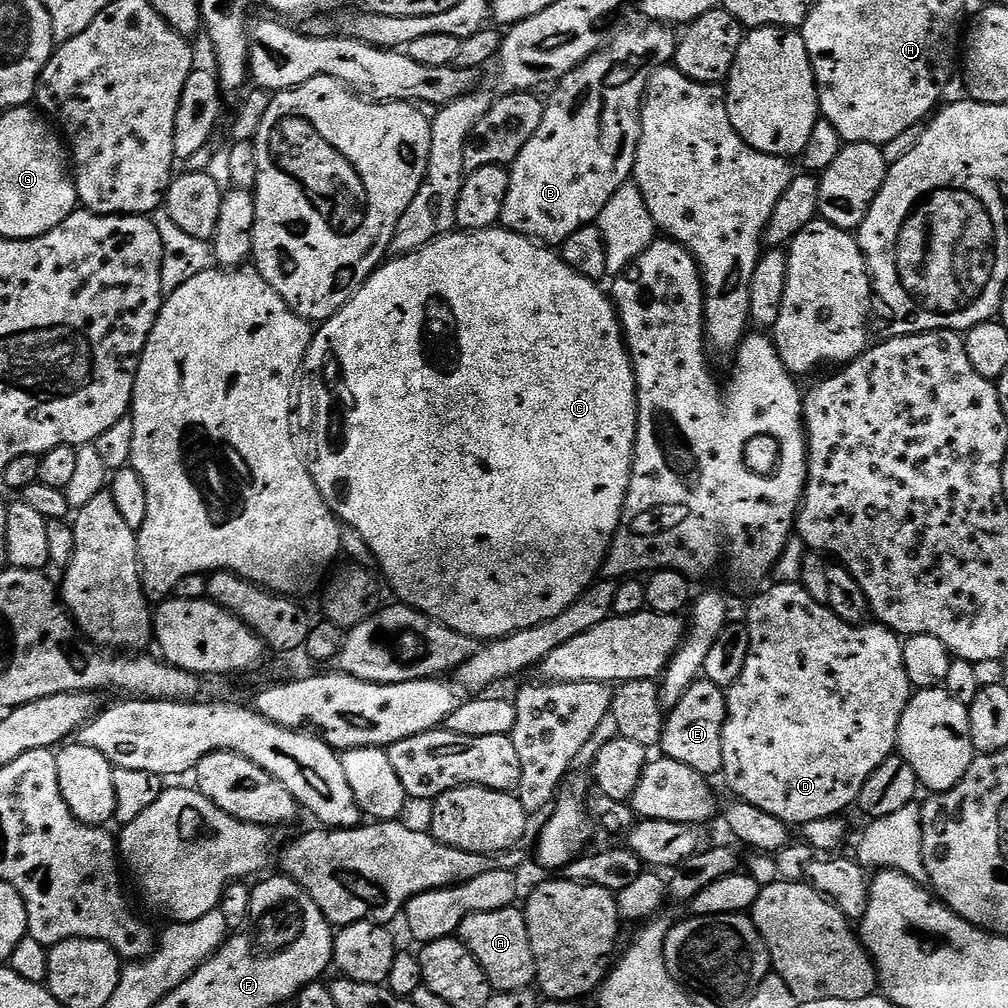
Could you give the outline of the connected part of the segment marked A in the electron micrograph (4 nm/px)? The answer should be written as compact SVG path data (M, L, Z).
M519 907L470 914L460 924L458 938L478 958L478 966L486 974L496 992L523 992L536 984L534 950L526 930L526 918Z

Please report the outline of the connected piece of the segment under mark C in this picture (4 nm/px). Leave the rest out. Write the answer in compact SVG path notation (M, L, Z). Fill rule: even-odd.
M497 226L497 227L495 227L495 228L483 228L483 229L482 229L482 230L478 230L478 231L477 231L477 232L466 232L466 231L463 231L463 230L453 230L453 231L451 231L451 232L449 232L449 233L448 233L448 235L447 235L447 236L439 236L439 238L438 238L438 239L437 239L437 240L435 240L435 241L434 241L434 242L430 242L430 243L429 243L429 244L427 244L427 245L426 245L426 246L422 246L422 247L421 247L421 248L419 248L419 250L417 250L417 252L411 252L411 253L410 253L410 254L406 254L406 255L405 255L405 256L397 256L397 257L395 257L395 258L392 258L392 259L389 259L389 260L388 260L388 261L387 261L387 262L384 262L384 263L381 263L381 265L380 265L380 267L379 267L379 268L377 268L377 269L376 269L376 271L375 271L375 272L373 272L373 274L372 274L372 276L371 276L371 277L370 277L370 278L369 278L369 280L368 280L368 281L366 281L366 283L365 283L365 284L364 284L364 285L363 285L363 286L362 286L362 287L361 287L361 288L360 288L360 289L358 289L358 291L357 291L357 292L356 292L356 293L355 293L355 294L353 294L353 296L352 296L352 297L351 297L351 298L350 298L350 302L346 302L346 306L342 306L342 310L338 310L338 311L337 311L337 312L335 312L335 314L334 314L334 315L333 315L333 316L331 316L331 318L329 318L329 319L328 319L328 320L325 320L325 321L323 321L323 323L321 323L321 324L320 324L320 325L319 325L319 327L317 327L317 328L316 328L316 329L315 329L315 332L314 332L314 335L313 335L313 337L312 337L312 344L311 344L311 345L310 345L310 346L309 346L309 347L308 347L308 360L309 360L309 361L313 361L313 362L315 362L315 363L321 363L321 362L326 362L326 363L328 363L328 364L329 364L329 365L331 365L331 366L333 366L333 367L335 367L335 370L336 370L336 378L335 378L335 381L336 381L336 385L337 385L337 386L338 386L338 390L342 390L342 394L346 394L346 398L347 398L347 399L348 399L348 400L349 400L349 401L350 401L350 411L348 411L348 436L347 436L347 437L346 437L346 451L345 451L345 452L344 452L344 453L343 453L343 454L341 454L341 455L340 455L340 456L333 456L333 457L332 457L332 459L331 459L331 460L322 460L322 461L321 461L321 462L320 462L320 466L319 466L319 467L318 467L318 468L315 468L315 469L313 469L313 472L312 472L312 473L313 473L313 476L315 476L315 477L316 477L316 479L317 479L317 481L318 481L318 483L319 483L319 485L320 485L320 491L321 491L321 492L322 492L322 493L323 493L323 495L324 495L324 496L325 496L325 499L328 499L328 500L335 500L335 499L334 499L334 498L340 498L340 497L342 497L342 496L343 496L343 494L344 494L344 502L342 502L342 503L340 503L340 504L338 504L338 503L337 503L337 504L336 504L336 505L335 505L335 508L334 508L334 511L335 511L335 513L336 513L336 515L337 515L337 517L340 517L340 518L342 518L342 520L343 520L343 523L344 523L344 524L345 524L345 525L348 525L348 526L350 526L350 527L351 527L351 528L353 528L353 529L354 529L354 530L358 530L358 534L362 534L362 538L366 538L366 546L370 546L370 550L371 550L371 551L372 551L372 559L373 559L373 561L375 561L375 563L376 563L376 564L377 564L377 565L378 565L378 564L379 564L379 563L380 563L380 568L381 568L381 570L382 570L382 571L384 571L384 576L385 576L385 578L386 578L386 579L388 579L388 580L389 580L389 582L390 582L390 583L392 583L392 588L393 588L393 590L394 590L394 591L396 591L396 592L397 592L397 594L398 594L398 595L400 595L400 596L401 596L401 598L399 598L399 599L400 599L400 600L401 600L401 601L403 601L403 603L404 603L404 604L405 604L405 605L411 605L411 606L412 606L412 607L413 607L413 608L415 608L415 609L416 609L416 610L417 610L417 611L419 611L419 612L422 612L422 613L424 613L424 614L425 614L425 615L427 615L427 616L431 616L431 617L432 617L432 618L433 618L433 619L435 619L435 620L439 620L439 621L440 621L440 622L441 622L441 623L443 623L443 624L444 624L444 625L445 625L445 626L446 626L446 627L448 627L448 628L452 628L452 629L453 629L453 630L454 630L454 631L458 631L458 632L461 632L461 633L462 633L462 634L464 634L464 635L468 635L468 636L474 636L474 637L477 637L477 638L479 638L479 639L480 639L480 640L481 640L481 641L484 641L484 642L491 642L491 641L493 641L493 640L495 640L495 639L497 639L497 638L499 638L499 637L501 637L501 636L511 636L511 635L512 635L512 633L513 633L513 632L520 632L520 631L522 631L522 630L523 630L523 629L524 629L524 628L529 628L529 627L530 627L530 626L534 626L534 625L535 625L535 624L541 624L541 622L542 622L542 621L543 621L543 620L549 620L549 619L550 619L550 618L554 618L554 617L555 617L555 616L557 616L557 615L558 615L558 614L562 614L562 610L566 610L566 609L567 609L567 608L568 608L568 607L569 607L569 606L571 606L571 605L572 605L572 604L573 604L573 603L574 603L574 601L575 601L575 600L576 600L576 599L577 599L577 598L578 598L578 597L579 597L579 596L581 596L581 595L582 595L582 594L583 594L583 593L584 593L584 591L585 591L585 590L587 590L587 588L588 588L588 585L589 585L589 584L591 584L591 583L593 583L593 581L595 581L595 580L596 580L596 579L597 579L597 576L598 576L598 573L599 573L599 572L600 572L600 571L601 571L601 568L602 568L602 565L603 565L603 563L604 563L604 561L605 561L605 559L606 559L606 557L607 557L607 555L608 555L608 550L609 550L609 547L610 547L610 545L611 545L611 542L612 542L612 538L613 538L613 536L615 536L615 535L616 535L616 528L617 528L617 526L618 526L618 525L620 525L620 516L621 516L621 515L622 515L622 513L623 513L623 512L624 512L624 500L625 500L625 498L627 498L627 496L628 496L628 487L629 487L629 486L630 486L630 478L631 478L631 477L632 477L632 455L633 455L633 454L634 454L634 450L635 450L635 449L636 449L636 413L637 413L637 411L638 411L638 405L637 405L637 402L636 402L636 372L635 372L635 370L633 370L633 369L632 369L632 357L631 357L631 356L629 356L629 354L628 354L628 346L627 346L627 344L625 344L625 342L624 342L624 338L623 338L623 335L622 335L622 329L621 329L621 327L620 327L620 317L619 317L619 315L618 315L618 313L617 313L617 310L616 310L616 305L615 305L615 304L613 304L613 303L612 303L612 301L611 301L611 299L610 299L610 296L609 296L609 293L608 293L608 292L607 292L607 291L605 291L605 289L604 289L604 292L603 292L603 290L602 290L602 289L600 289L600 287L601 287L601 285L600 285L600 284L599 284L599 283L597 283L597 281L595 281L595 280L591 280L591 279L590 279L590 278L586 278L586 277L585 277L585 276L583 276L583 275L582 275L582 274L578 274L578 273L577 273L577 272L575 272L575 271L574 271L574 270L570 270L570 266L566 266L566 262L565 262L565 261L564 261L564 257L563 257L563 255L561 255L561 253L560 253L560 252L559 252L559 251L556 251L556 250L553 250L553 249L552 249L552 248L551 248L551 247L548 247L548 246L545 246L545 245L543 245L543 244L541 244L541 243L539 243L539 242L537 242L537 241L535 241L535 240L531 240L531 239L530 239L530 237L528 237L528 236L523 236L523 235L522 235L522 234L518 234L518 233L517 233L517 232L512 232L512 231L510 231L510 230L509 230L509 228L506 228L506 227L503 227L503 226Z

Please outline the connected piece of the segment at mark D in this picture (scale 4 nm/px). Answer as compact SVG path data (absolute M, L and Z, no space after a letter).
M773 583L773 588L765 587L761 596L752 600L748 608L748 633L750 634L750 654L746 658L746 666L742 666L742 674L738 674L738 682L727 689L728 717L722 730L722 780L728 783L737 801L758 806L758 810L766 810L766 814L774 814L783 824L803 826L818 818L830 818L847 813L847 808L857 803L862 794L862 786L866 786L866 778L886 762L888 756L897 751L898 726L902 722L902 714L908 701L914 695L912 683L908 680L904 665L904 646L901 637L890 628L879 622L871 622L865 628L855 628L847 624L829 605L820 604L804 589L803 584Z

